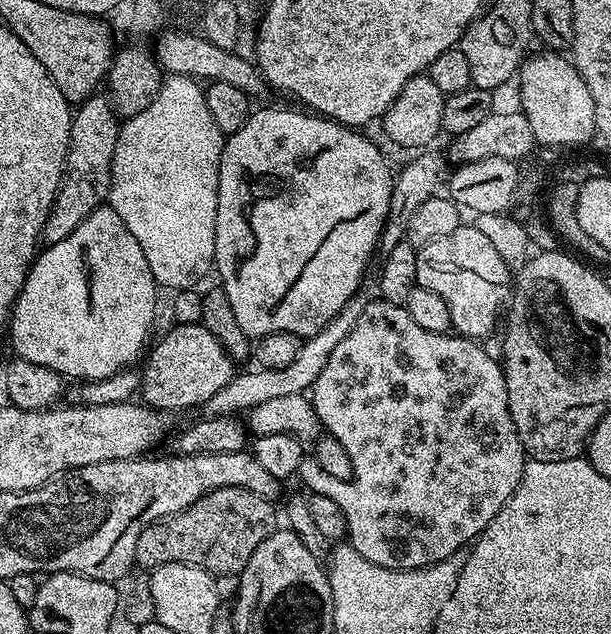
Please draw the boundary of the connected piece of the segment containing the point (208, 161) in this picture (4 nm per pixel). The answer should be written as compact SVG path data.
M168 75L153 102L141 113L122 121L111 167L109 207L125 222L129 234L137 238L137 246L141 246L160 289L195 288L198 280L212 271L224 139L225 133L213 122L213 114L209 114L206 91L198 79L189 76Z

